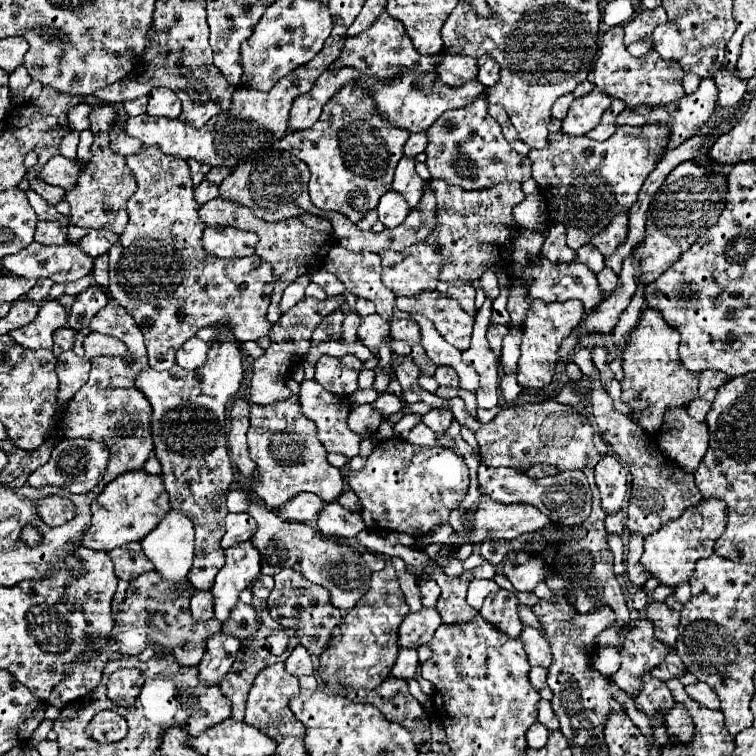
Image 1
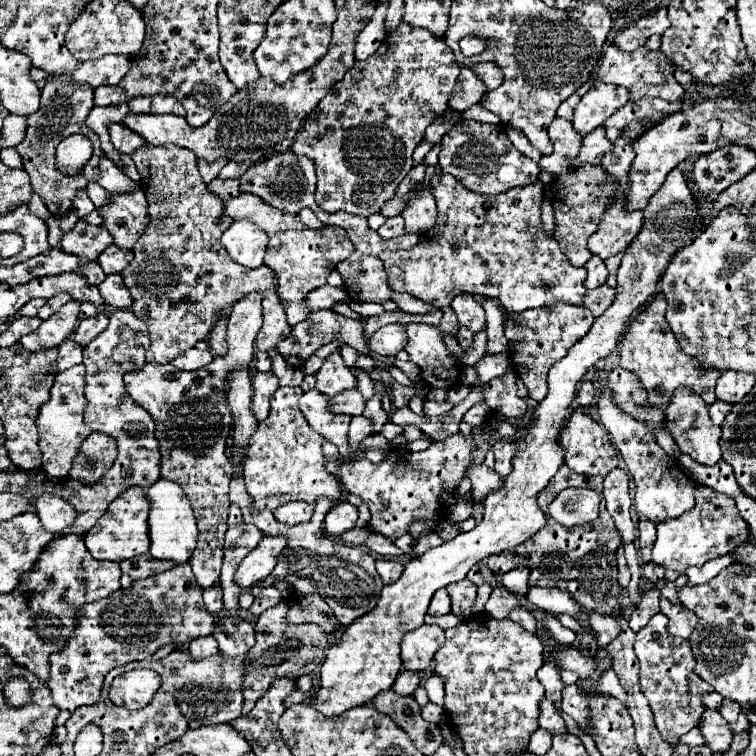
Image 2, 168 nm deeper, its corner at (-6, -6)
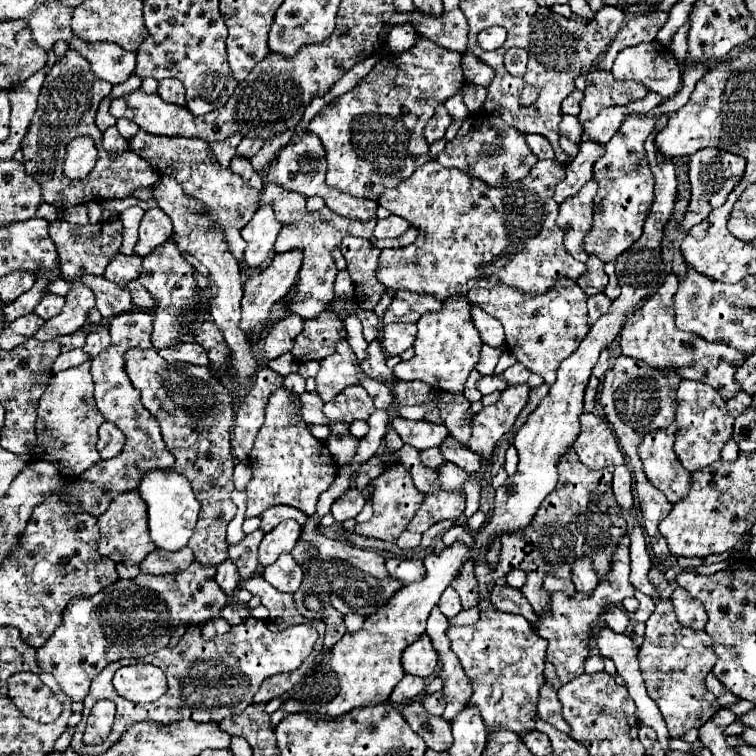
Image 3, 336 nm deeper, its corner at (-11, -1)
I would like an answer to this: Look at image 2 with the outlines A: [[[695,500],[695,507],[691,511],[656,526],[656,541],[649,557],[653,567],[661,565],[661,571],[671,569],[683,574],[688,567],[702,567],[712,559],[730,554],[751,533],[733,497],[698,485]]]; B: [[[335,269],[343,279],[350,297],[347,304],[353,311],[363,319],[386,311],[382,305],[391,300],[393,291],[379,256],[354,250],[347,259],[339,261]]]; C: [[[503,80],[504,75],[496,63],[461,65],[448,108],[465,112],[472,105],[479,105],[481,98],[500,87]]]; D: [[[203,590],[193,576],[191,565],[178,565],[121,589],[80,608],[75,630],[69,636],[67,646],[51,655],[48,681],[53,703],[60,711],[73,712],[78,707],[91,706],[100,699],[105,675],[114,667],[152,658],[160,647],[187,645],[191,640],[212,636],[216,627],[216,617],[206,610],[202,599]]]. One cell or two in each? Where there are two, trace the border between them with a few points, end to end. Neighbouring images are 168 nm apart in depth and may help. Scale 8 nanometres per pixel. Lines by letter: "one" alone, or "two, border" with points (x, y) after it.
A: one
B: two, border (350, 300), (366, 300), (378, 302), (381, 305)
C: two, border (471, 65), (471, 69), (484, 84), (487, 92)
D: one

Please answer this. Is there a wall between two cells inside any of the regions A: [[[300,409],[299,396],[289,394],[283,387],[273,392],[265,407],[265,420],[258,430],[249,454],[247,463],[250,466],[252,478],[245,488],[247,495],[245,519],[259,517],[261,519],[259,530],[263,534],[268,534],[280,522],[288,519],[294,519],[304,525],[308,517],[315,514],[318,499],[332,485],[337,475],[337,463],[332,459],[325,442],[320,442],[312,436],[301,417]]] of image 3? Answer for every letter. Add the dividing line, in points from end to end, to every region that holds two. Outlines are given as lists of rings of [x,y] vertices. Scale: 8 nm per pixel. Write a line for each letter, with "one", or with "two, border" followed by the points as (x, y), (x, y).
A: two, border (259, 517), (271, 505), (279, 504), (296, 507), (307, 517)

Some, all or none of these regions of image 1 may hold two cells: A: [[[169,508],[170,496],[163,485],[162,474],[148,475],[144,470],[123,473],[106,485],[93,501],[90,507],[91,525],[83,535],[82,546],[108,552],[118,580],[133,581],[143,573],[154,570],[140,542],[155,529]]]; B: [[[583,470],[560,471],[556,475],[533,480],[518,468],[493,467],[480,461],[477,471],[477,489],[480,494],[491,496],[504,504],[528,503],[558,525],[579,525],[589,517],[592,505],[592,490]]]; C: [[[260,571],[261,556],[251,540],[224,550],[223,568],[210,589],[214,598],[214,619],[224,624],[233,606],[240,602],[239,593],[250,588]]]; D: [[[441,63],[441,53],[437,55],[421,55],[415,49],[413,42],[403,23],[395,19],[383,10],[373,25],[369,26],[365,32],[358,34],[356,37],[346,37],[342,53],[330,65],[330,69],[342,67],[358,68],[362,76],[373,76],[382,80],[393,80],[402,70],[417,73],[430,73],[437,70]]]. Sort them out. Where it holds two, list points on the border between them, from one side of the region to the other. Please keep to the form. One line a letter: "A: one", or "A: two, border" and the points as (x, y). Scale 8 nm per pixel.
A: two, border (139, 542), (125, 543), (112, 548), (108, 552)
B: one
C: one
D: one

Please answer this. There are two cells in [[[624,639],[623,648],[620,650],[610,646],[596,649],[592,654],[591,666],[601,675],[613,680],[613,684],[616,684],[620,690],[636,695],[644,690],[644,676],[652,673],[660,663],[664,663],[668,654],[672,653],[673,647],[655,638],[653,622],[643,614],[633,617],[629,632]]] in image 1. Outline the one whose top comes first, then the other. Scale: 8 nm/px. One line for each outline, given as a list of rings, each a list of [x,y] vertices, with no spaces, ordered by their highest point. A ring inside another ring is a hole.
[[[643,614],[633,617],[624,639],[621,666],[610,679],[620,690],[636,695],[644,690],[644,676],[664,663],[673,647],[655,638],[653,622]]]
[[[601,647],[592,654],[592,668],[601,675],[611,678],[621,666],[620,650],[613,647]]]

